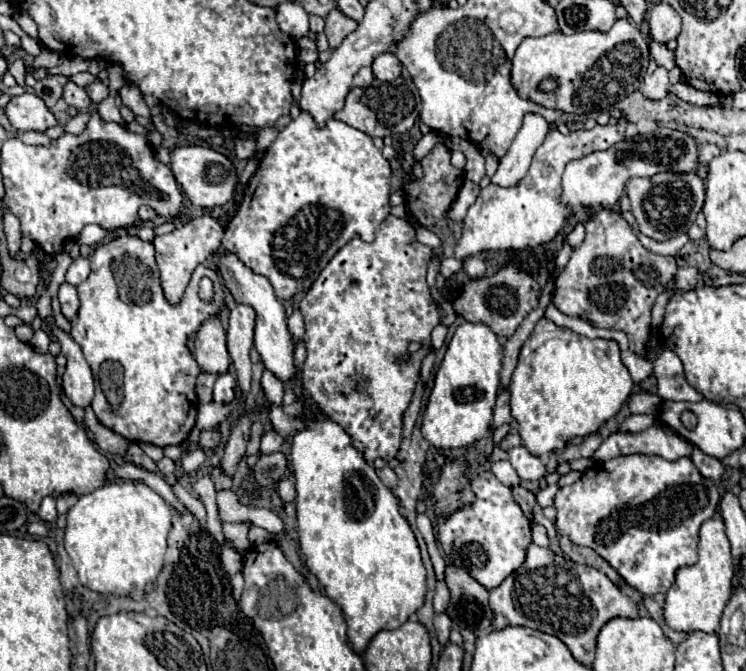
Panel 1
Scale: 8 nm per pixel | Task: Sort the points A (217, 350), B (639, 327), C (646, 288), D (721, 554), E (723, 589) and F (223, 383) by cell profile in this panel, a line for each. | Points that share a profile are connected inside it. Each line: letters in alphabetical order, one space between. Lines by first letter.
A
B C
D E
F

